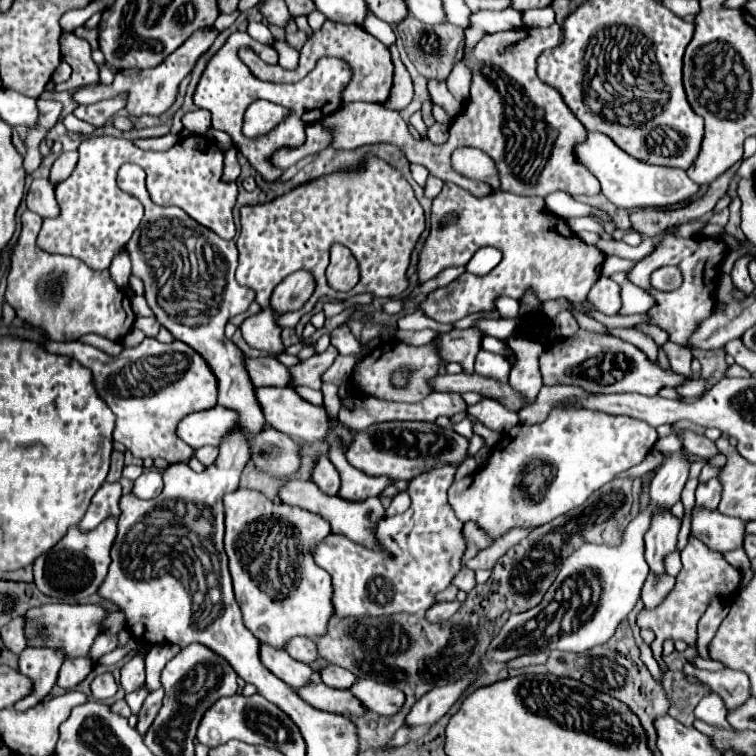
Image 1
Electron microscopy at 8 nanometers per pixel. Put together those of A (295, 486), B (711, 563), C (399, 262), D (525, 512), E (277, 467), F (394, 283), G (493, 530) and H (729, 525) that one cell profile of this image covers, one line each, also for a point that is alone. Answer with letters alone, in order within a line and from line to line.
A
B
C F
D G
E
H

